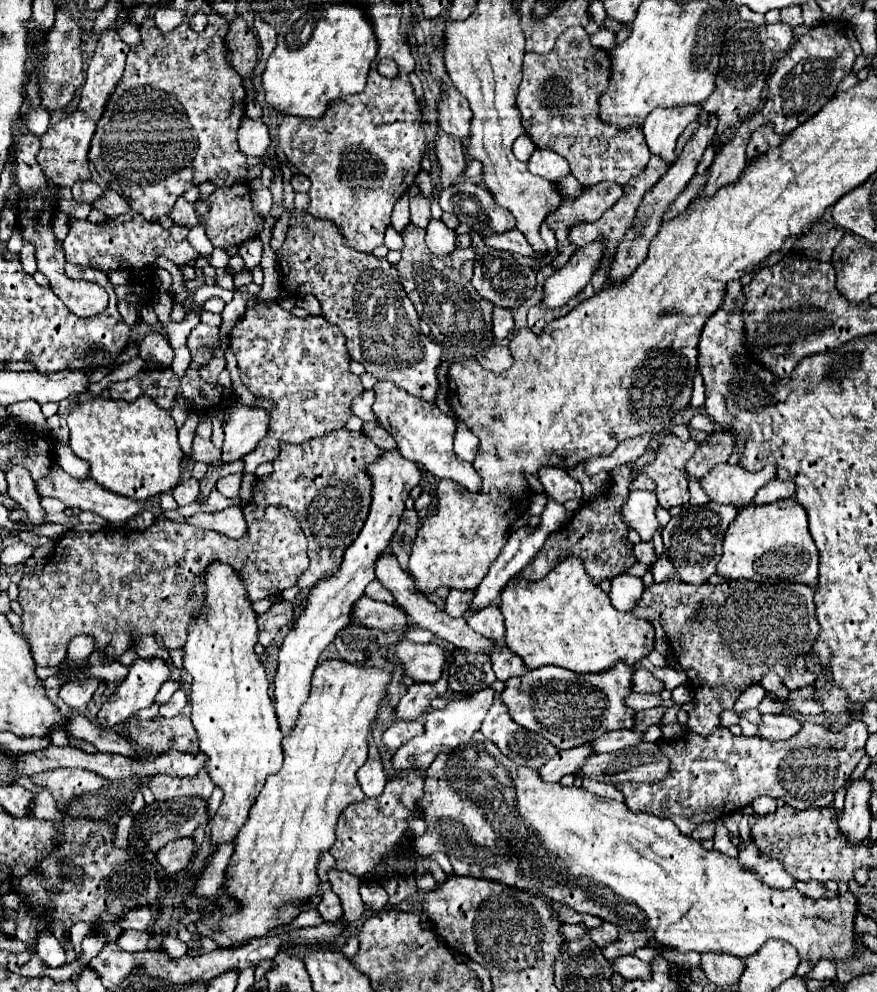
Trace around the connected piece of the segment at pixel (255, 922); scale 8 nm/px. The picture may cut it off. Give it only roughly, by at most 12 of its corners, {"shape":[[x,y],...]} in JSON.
{"shape":[[324,660],[198,924],[224,948],[318,892],[396,662]]}

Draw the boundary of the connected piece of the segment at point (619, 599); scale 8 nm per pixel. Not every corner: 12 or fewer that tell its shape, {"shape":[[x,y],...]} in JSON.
{"shape":[[636,576],[612,578],[610,600],[622,612],[638,604],[644,584]]}

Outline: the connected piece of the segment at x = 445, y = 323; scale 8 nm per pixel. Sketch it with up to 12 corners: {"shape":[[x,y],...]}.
{"shape":[[402,230],[400,282],[452,354],[494,342],[492,304],[472,288],[474,248],[448,260]]}

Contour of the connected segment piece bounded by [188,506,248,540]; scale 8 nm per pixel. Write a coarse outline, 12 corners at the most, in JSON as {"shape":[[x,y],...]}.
{"shape":[[240,506],[216,514],[196,512],[188,524],[228,538],[248,534]]}

